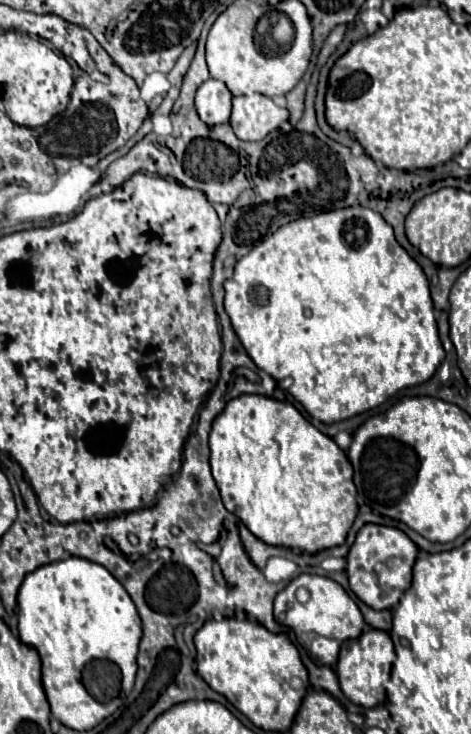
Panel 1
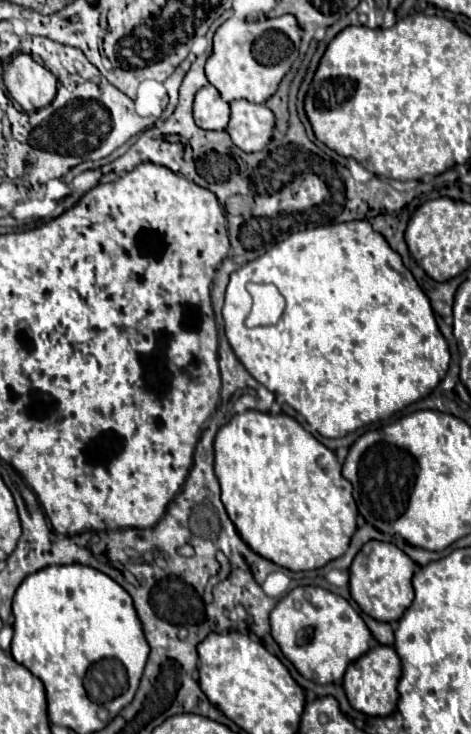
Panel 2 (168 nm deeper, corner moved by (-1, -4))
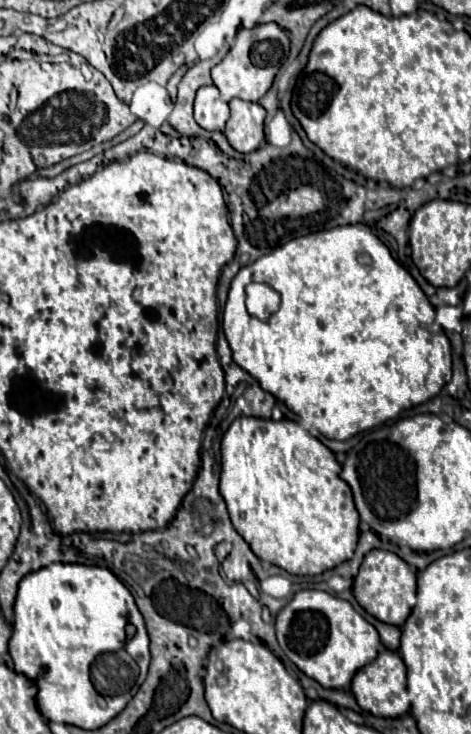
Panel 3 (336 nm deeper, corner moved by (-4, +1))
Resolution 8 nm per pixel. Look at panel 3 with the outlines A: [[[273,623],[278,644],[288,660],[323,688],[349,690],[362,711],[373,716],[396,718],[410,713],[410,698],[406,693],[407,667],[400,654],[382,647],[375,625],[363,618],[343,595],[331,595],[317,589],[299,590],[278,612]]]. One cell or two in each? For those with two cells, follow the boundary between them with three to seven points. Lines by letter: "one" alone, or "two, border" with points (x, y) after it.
A: two, border (382, 647), (373, 659), (365, 663), (351, 677), (349, 689)

